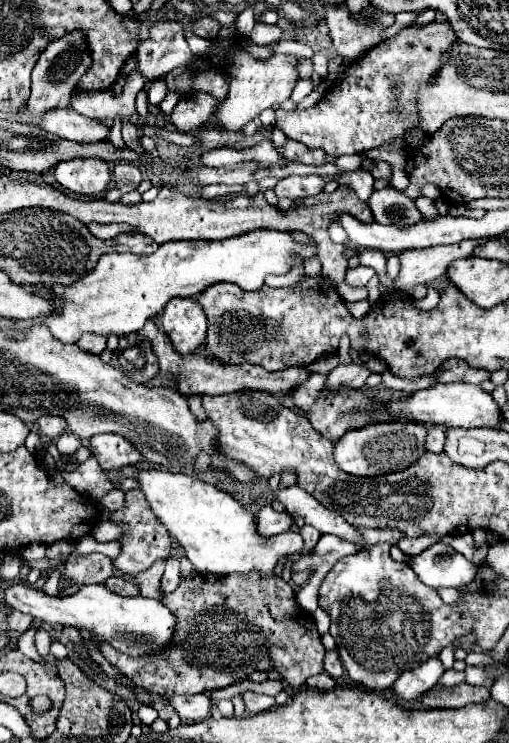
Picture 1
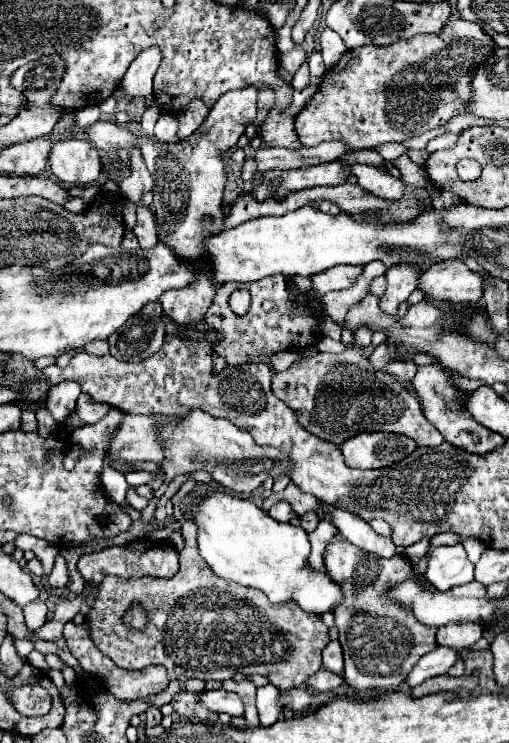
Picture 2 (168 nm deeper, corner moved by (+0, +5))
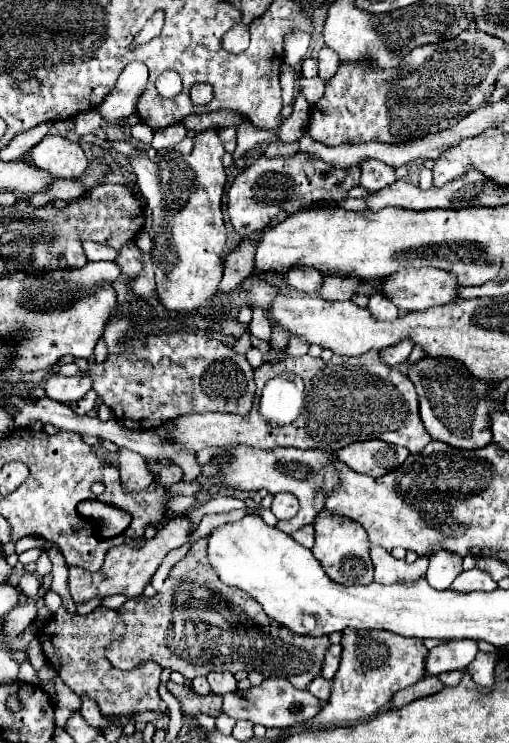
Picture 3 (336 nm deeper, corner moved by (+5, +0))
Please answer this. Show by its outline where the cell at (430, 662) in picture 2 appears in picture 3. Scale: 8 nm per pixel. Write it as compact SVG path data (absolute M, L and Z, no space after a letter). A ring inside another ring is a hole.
M456 640L456 642L442 642L440 646L432 648L426 658L426 672L428 674L442 674L450 670L464 670L478 654L478 642L472 640Z

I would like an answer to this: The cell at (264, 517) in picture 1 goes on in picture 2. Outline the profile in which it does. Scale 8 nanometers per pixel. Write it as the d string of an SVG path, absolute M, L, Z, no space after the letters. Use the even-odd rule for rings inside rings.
M275 503L275 505L269 509L269 515L271 515L273 519L277 519L277 521L285 521L285 523L293 521L293 517L295 517L293 509L291 509L287 503Z

